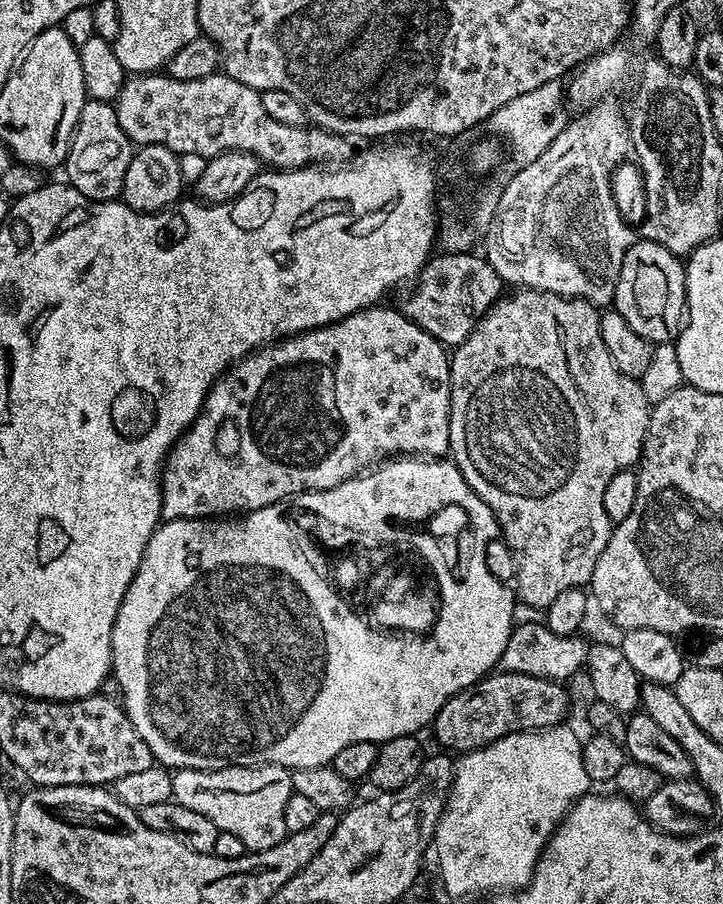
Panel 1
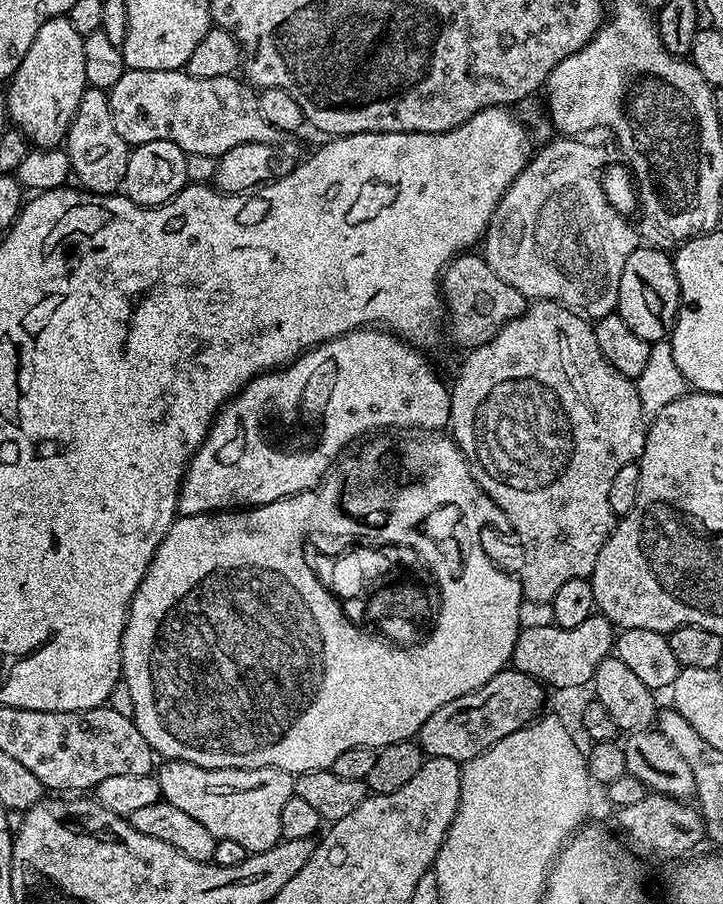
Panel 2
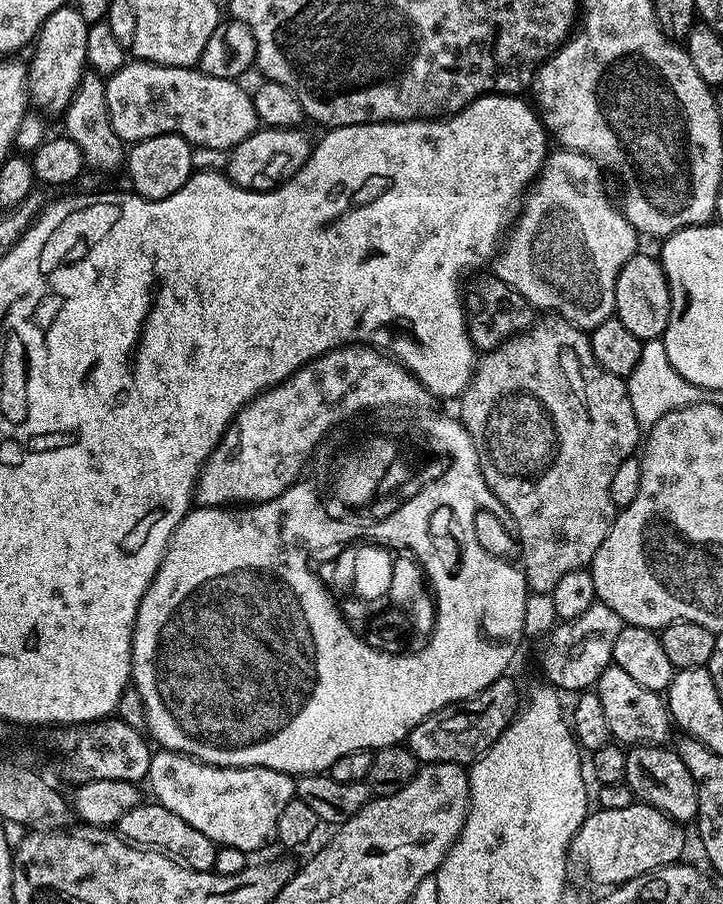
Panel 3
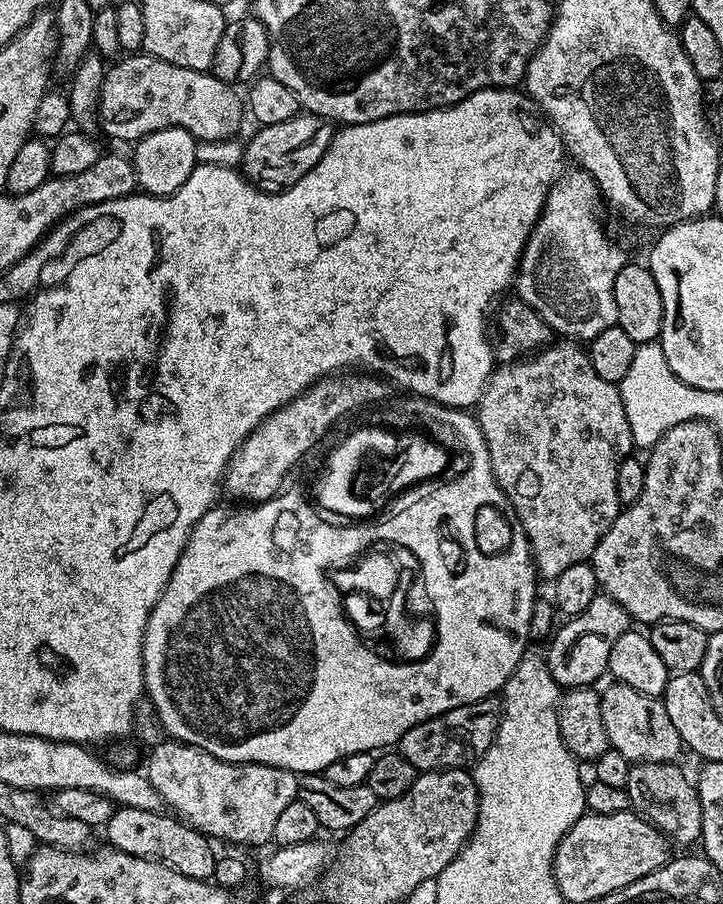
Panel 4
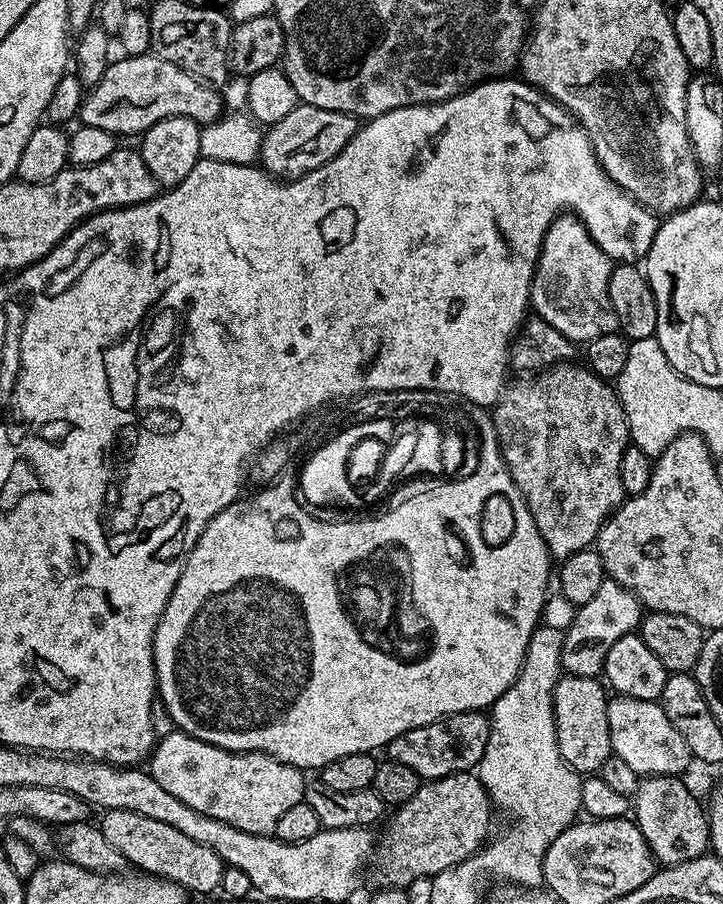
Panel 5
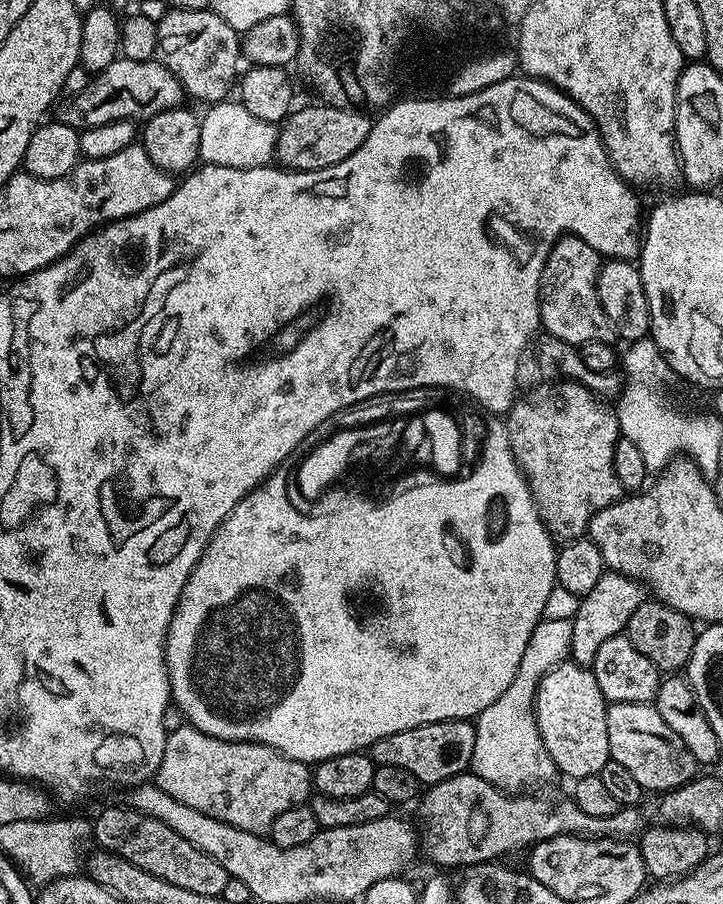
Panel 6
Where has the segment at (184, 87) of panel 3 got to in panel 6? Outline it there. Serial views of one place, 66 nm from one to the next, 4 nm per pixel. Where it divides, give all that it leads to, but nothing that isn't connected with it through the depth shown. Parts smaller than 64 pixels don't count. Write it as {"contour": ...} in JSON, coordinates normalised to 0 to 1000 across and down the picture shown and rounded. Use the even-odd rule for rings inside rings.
{"contour":[[[162,64],[152,73],[147,73],[147,77],[131,81],[130,86],[123,87],[119,100],[113,100],[107,106],[101,106],[93,112],[95,115],[89,119],[86,133],[87,136],[107,144],[141,139],[147,135],[158,135],[159,133],[203,135],[213,126],[224,126],[237,119],[250,118],[256,111],[257,103],[249,94],[249,88],[241,86],[241,82],[235,82],[232,74],[223,71],[220,65],[185,69],[184,66]]]}

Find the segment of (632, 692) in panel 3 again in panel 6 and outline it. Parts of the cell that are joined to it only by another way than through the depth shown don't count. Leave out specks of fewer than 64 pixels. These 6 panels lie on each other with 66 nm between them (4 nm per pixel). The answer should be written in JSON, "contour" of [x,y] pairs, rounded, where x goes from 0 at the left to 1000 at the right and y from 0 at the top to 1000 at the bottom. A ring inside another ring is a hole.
{"contour":[[[855,777],[841,780],[838,808],[844,812],[844,837],[860,843],[871,857],[898,877],[917,878],[941,872],[964,857],[965,846],[960,834],[943,825],[943,816],[916,799],[906,778]]]}

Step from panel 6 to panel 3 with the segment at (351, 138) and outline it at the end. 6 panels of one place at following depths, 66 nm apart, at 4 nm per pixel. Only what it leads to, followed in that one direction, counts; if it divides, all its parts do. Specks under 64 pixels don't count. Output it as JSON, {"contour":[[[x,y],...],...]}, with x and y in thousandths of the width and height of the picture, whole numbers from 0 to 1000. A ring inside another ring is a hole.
{"contour":[[[355,140],[332,160],[315,168],[315,198],[331,208],[344,208],[349,212],[375,212],[378,208],[405,198],[426,178],[434,163],[433,152],[426,152],[420,145],[419,140]]]}

